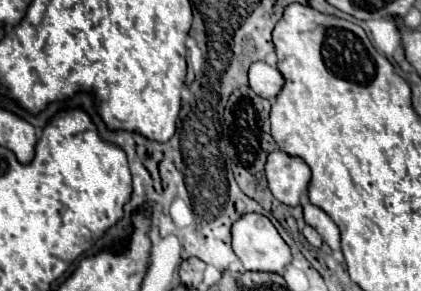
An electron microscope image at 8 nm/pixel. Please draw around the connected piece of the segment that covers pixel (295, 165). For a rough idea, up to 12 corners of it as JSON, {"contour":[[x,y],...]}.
{"contour":[[271,152],[265,176],[271,194],[297,206],[311,170],[301,158]]}

